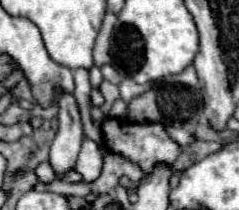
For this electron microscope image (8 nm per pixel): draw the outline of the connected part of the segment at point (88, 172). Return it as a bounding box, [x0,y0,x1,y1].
[76,137,104,183]

